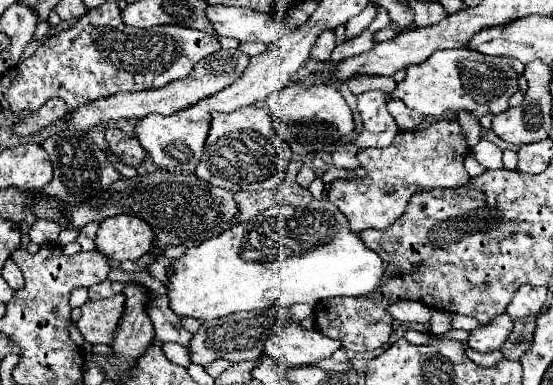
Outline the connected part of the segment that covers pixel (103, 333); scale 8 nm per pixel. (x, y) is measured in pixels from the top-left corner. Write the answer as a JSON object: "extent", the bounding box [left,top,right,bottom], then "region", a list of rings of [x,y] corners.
{"extent":[77,293,125,345],"region":[[[119,293],[109,299],[87,301],[81,307],[77,329],[81,331],[87,343],[105,343],[105,345],[111,343],[115,323],[119,323],[119,317],[123,315],[123,301],[125,297]]]}

